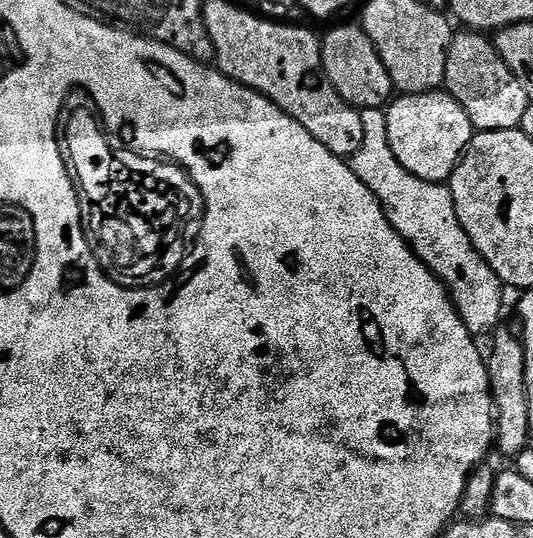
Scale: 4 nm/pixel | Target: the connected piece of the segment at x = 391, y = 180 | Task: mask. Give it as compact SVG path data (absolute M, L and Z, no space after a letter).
M365 108L360 112L360 117L362 118L362 146L350 157L354 174L358 174L358 178L362 178L362 182L366 182L366 186L370 186L373 194L380 199L380 205L384 208L390 226L398 230L398 234L414 250L414 254L418 254L422 263L444 283L444 287L452 295L452 301L462 322L466 322L466 326L473 334L488 331L491 333L501 323L500 315L504 312L506 286L500 281L498 274L494 274L486 258L478 254L462 222L458 222L458 210L451 187L447 183L426 182L410 174L410 170L406 170L406 166L402 166L402 162L394 158L394 150L390 150L388 118L384 108Z

